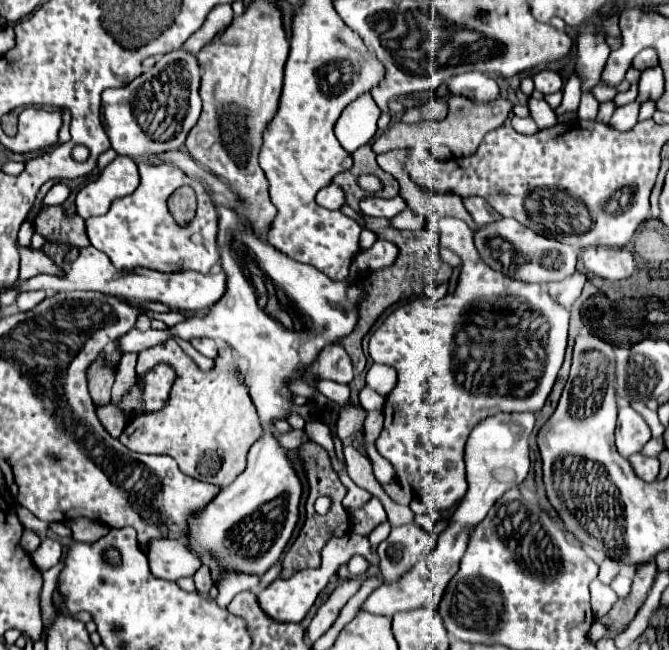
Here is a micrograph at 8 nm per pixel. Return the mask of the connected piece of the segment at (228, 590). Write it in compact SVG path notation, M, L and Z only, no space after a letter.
M220 573L218 575L218 596L216 603L226 609L235 595L246 589L256 589L260 585L260 577L250 573Z

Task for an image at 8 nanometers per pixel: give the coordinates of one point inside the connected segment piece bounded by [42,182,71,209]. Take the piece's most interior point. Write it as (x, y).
(59, 192)

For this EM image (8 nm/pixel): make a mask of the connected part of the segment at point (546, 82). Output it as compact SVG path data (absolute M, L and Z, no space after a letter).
M544 69L544 71L534 73L532 81L534 81L534 87L536 87L540 93L544 93L544 95L556 93L556 91L562 89L562 79L560 79L560 75L554 73L554 71L550 71L550 69Z

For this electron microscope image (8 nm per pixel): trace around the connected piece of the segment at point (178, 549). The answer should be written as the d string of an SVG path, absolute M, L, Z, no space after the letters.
M172 539L152 541L152 555L148 555L148 561L152 573L168 581L192 577L202 565L200 559L192 551L188 551L188 547Z

